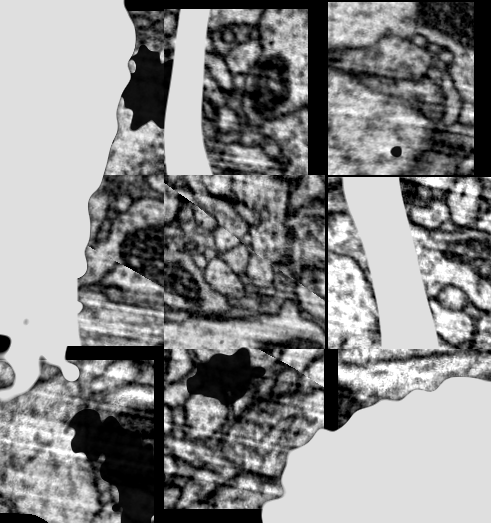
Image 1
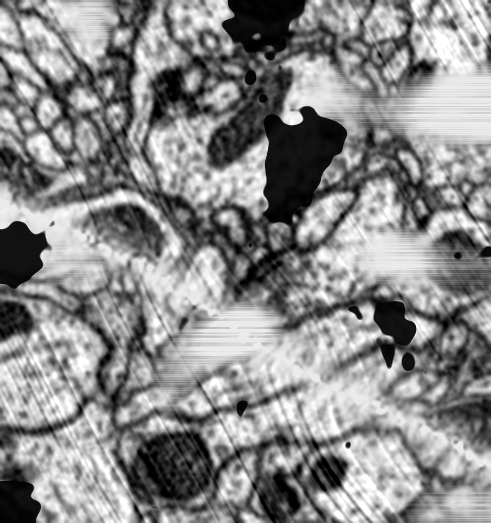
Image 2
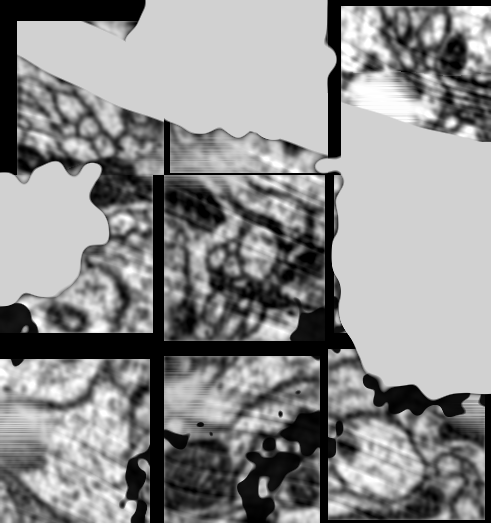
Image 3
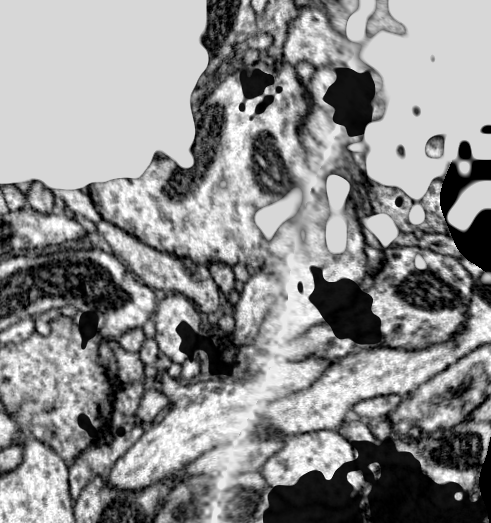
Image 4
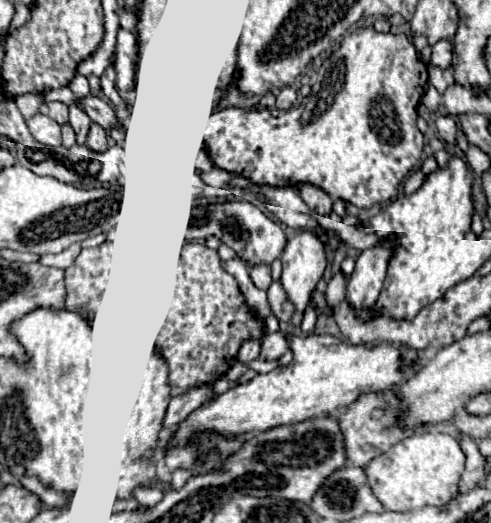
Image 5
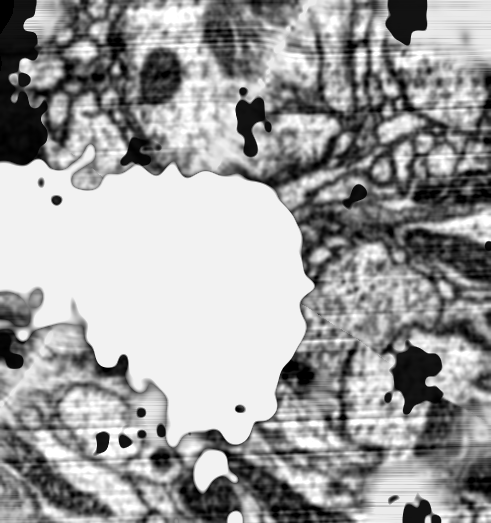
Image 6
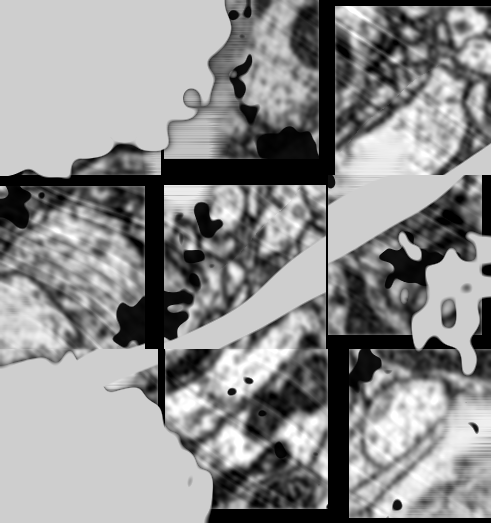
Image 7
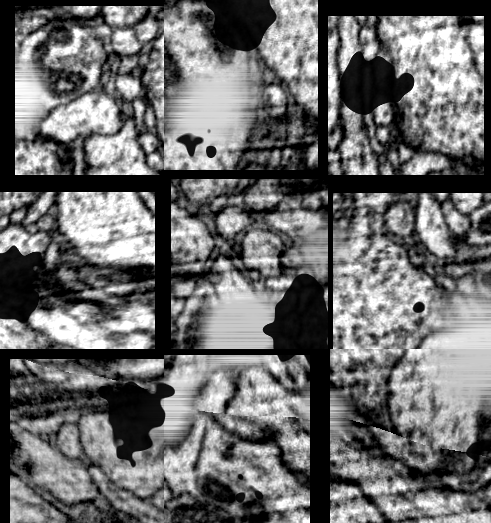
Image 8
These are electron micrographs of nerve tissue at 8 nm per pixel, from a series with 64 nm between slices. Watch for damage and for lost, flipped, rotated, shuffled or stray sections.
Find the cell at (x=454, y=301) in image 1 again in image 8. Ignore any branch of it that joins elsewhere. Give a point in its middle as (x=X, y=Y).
(x=68, y=438)

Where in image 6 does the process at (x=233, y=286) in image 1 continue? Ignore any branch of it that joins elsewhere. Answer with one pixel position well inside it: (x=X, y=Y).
(x=440, y=161)

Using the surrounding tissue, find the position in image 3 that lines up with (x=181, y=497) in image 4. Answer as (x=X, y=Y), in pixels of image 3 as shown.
(x=256, y=443)

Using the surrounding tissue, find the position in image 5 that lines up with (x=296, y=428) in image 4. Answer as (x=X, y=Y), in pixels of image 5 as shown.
(x=405, y=429)

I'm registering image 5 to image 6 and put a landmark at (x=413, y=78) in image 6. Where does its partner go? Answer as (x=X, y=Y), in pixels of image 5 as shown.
(x=69, y=58)

